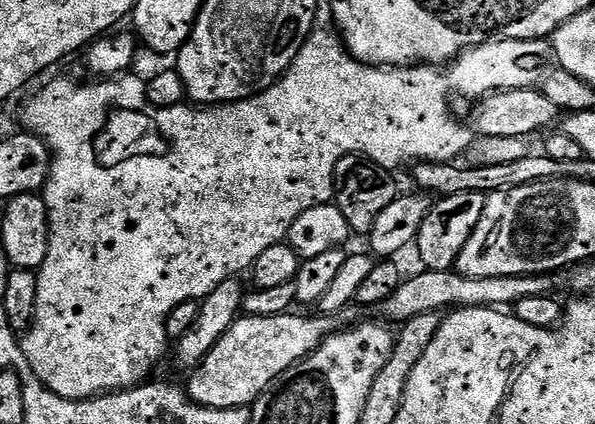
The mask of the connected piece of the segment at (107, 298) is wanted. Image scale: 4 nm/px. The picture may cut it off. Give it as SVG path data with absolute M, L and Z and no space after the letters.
M315 30L315 31L312 31L312 34L311 34L311 37L309 37L309 38L308 38L308 39L307 39L307 41L306 41L306 42L305 42L305 46L301 46L301 50L300 50L300 51L299 51L299 53L298 53L298 54L297 54L297 58L296 58L296 59L295 59L295 60L294 60L294 61L293 61L293 62L292 62L292 64L291 64L291 65L290 65L290 66L289 66L289 70L288 70L288 71L287 71L287 73L286 73L286 74L285 74L285 75L283 75L283 76L282 76L282 78L280 78L280 79L279 79L279 81L278 81L278 82L277 82L277 83L276 83L276 84L274 84L274 86L273 86L273 87L272 87L272 88L270 88L270 89L269 89L269 90L265 90L265 91L264 91L264 92L262 92L262 93L261 93L261 94L257 94L257 95L256 95L256 96L250 96L250 98L249 98L249 99L248 99L248 100L238 100L238 101L237 101L237 102L233 102L233 103L232 103L232 104L221 104L221 105L218 105L218 106L184 106L184 105L183 105L183 104L178 104L178 105L177 105L177 106L173 106L173 107L172 107L172 108L158 108L158 107L157 107L157 106L153 106L153 105L152 105L152 104L150 104L150 103L149 103L149 101L148 101L148 100L147 100L147 85L146 85L146 83L144 83L144 81L143 81L143 80L142 80L142 79L141 79L141 80L140 80L140 81L139 81L139 80L138 80L138 78L137 78L137 77L135 77L135 74L124 74L124 75L121 75L121 76L117 76L117 77L114 77L114 78L103 78L103 79L100 79L100 80L99 80L99 81L98 81L98 82L91 82L91 83L95 83L95 84L74 84L74 82L73 82L73 81L71 81L71 80L55 80L55 81L53 81L53 82L52 82L52 84L47 84L47 85L45 85L45 86L44 86L44 88L43 88L43 89L41 89L41 90L40 90L40 92L39 92L39 93L37 93L37 94L36 94L36 96L35 96L35 97L33 97L33 98L32 98L32 100L31 100L31 101L29 101L29 102L28 102L28 104L27 104L27 105L25 105L25 106L24 106L24 108L23 108L23 120L22 120L22 116L21 116L21 124L22 124L22 127L23 127L23 128L24 128L24 129L26 129L26 131L28 131L28 132L30 132L30 133L31 133L31 135L32 135L32 136L39 136L39 137L40 137L40 138L42 138L42 139L43 139L43 140L46 140L46 141L47 141L47 146L48 146L48 148L50 148L50 149L51 149L51 155L52 155L52 157L53 157L53 159L52 159L52 161L51 161L51 175L50 175L50 176L48 176L48 177L47 177L47 183L46 183L46 185L45 185L45 187L44 187L44 188L43 188L43 189L42 189L42 192L41 192L41 195L42 195L42 198L43 198L43 200L44 200L44 202L46 202L46 204L47 204L47 209L49 209L49 211L50 211L50 212L51 212L51 238L50 238L50 240L49 240L49 254L48 254L48 255L47 255L47 258L46 258L46 260L45 260L45 262L44 262L44 263L43 263L43 267L42 267L42 268L40 268L40 269L38 269L38 272L37 272L37 275L38 275L38 277L39 277L39 285L38 285L38 286L37 286L37 314L36 314L36 315L35 315L35 321L34 321L34 322L32 322L32 324L31 324L31 329L30 329L30 330L29 330L29 331L28 331L28 332L27 332L27 333L25 333L25 335L24 335L24 336L23 336L23 337L22 337L22 340L21 340L21 347L22 347L22 350L23 350L23 353L24 353L24 354L25 354L25 358L26 358L26 359L27 359L27 361L28 361L28 362L29 362L29 366L33 366L33 374L37 374L37 378L38 378L38 379L39 379L39 381L41 381L41 383L42 383L42 384L43 384L43 385L45 385L45 387L47 387L47 388L48 388L48 389L49 389L49 390L53 390L53 394L57 394L57 395L58 395L58 396L60 396L60 397L61 397L61 398L65 398L65 399L66 399L66 400L94 400L94 399L95 399L95 397L97 397L97 396L106 396L106 395L108 395L108 394L110 394L110 393L112 393L112 392L122 392L122 391L124 391L124 390L126 390L126 389L128 389L128 388L137 388L137 387L139 387L139 385L141 385L141 384L146 384L146 383L148 383L148 381L150 381L150 380L151 380L151 379L152 379L152 376L151 376L151 371L153 371L153 370L154 370L154 368L155 368L155 367L157 367L157 366L158 366L158 364L159 364L159 359L161 359L161 358L162 358L162 356L163 356L163 355L165 355L165 354L166 354L166 352L167 352L167 355L168 355L168 352L169 352L169 341L168 341L168 338L167 338L167 319L168 319L168 318L169 318L169 314L170 314L170 313L171 313L171 312L172 312L172 310L173 310L173 309L175 309L175 308L176 308L176 307L177 307L177 306L181 306L181 305L182 305L182 304L184 304L184 303L185 303L185 302L189 302L189 301L190 301L190 300L193 300L193 301L196 301L196 302L202 302L202 301L204 301L204 300L206 300L206 299L207 299L207 295L208 295L208 294L210 294L210 292L212 292L212 291L213 291L213 290L217 290L217 286L221 286L221 282L225 282L225 281L226 281L226 280L230 280L230 279L232 279L232 278L235 278L235 277L238 277L238 276L239 276L239 275L240 275L240 274L243 274L243 273L239 273L239 272L243 272L243 271L245 271L245 270L246 270L246 268L247 268L247 271L248 271L248 269L250 269L250 268L251 268L251 267L252 267L252 266L254 266L254 265L255 265L255 263L256 263L256 262L257 262L257 258L261 258L261 254L262 254L262 253L263 253L263 251L265 251L265 250L269 250L269 246L273 246L273 245L274 245L274 244L282 244L282 243L284 243L284 241L286 241L286 238L287 238L287 231L288 231L288 230L290 230L290 228L291 228L291 227L292 227L292 226L293 226L293 222L297 222L297 218L301 218L301 214L302 214L302 213L303 213L303 212L304 212L304 211L305 211L305 210L309 210L309 209L310 209L310 208L312 208L312 207L313 207L313 206L317 206L317 205L318 205L318 204L329 204L329 203L332 203L332 201L334 201L334 198L335 198L335 167L336 167L336 166L337 166L337 162L341 162L341 158L345 158L345 157L346 157L346 156L354 156L354 155L356 155L356 154L358 154L358 155L361 155L361 156L368 156L368 157L369 157L369 158L370 158L370 160L372 160L372 161L373 161L373 162L377 162L377 163L378 163L378 164L380 164L380 166L381 166L381 167L382 167L382 168L386 168L386 169L388 169L388 170L396 170L396 169L395 169L395 168L399 168L399 167L401 167L401 166L402 166L402 164L407 164L407 163L409 163L409 164L408 164L408 165L410 165L410 164L411 164L411 163L412 163L412 162L422 162L422 163L424 163L424 164L450 164L450 163L452 163L452 162L455 162L455 161L458 161L458 160L459 160L459 159L460 159L460 157L462 157L462 155L463 155L463 151L464 151L464 150L466 150L466 149L467 149L467 148L468 148L468 146L469 146L469 145L470 145L470 144L471 144L471 141L472 141L472 139L473 139L473 132L472 132L472 129L471 129L471 128L470 128L470 127L468 127L468 125L467 125L467 124L466 124L466 123L464 123L464 121L463 121L463 124L464 124L464 125L463 125L463 124L462 124L462 122L461 122L461 121L459 121L459 120L458 120L458 118L457 118L457 117L455 117L455 116L454 116L454 114L453 114L453 113L451 113L451 108L450 108L450 106L449 106L449 105L447 105L447 99L449 99L449 98L450 98L450 96L451 96L451 95L453 95L453 94L454 94L454 92L460 92L460 94L461 94L461 95L463 95L463 96L475 96L475 97L474 97L474 98L482 98L482 97L485 97L485 96L490 96L490 95L491 95L491 93L493 93L493 92L505 92L505 91L507 91L507 89L508 89L508 88L535 88L535 87L536 87L536 85L538 85L538 84L539 84L539 83L540 83L540 81L542 81L542 80L543 80L543 79L544 79L544 76L545 76L545 73L546 73L546 72L547 72L547 71L548 71L548 68L549 68L549 65L547 65L547 63L549 63L549 62L550 62L550 63L552 63L552 60L553 60L553 49L552 49L552 47L551 47L551 45L550 45L550 43L548 43L548 41L547 41L547 40L546 40L546 39L541 39L541 40L492 40L492 41L491 41L491 43L490 43L490 44L483 44L483 45L482 45L482 46L480 46L480 47L479 47L479 48L468 48L468 49L466 49L466 51L464 51L464 52L463 52L463 53L462 53L462 55L460 55L460 56L459 56L459 57L458 57L458 59L456 59L456 60L455 60L455 61L454 61L454 63L452 63L452 64L451 64L451 65L450 65L450 67L448 67L448 68L447 68L447 69L446 69L446 70L440 70L440 69L439 69L439 68L438 68L438 67L435 67L435 66L404 66L404 67L402 67L402 68L384 68L384 67L382 67L382 66L372 66L372 65L370 65L370 64L362 64L362 63L361 63L361 61L360 61L360 60L355 60L355 59L353 59L353 57L352 57L352 56L351 56L351 53L350 53L350 52L348 52L348 50L347 50L347 46L346 46L346 44L344 44L344 43L343 43L343 41L342 41L342 39L340 39L340 37L339 37L339 36L338 36L338 35L336 35L336 33L335 33L335 32L334 32L334 31L331 31L331 32L332 32L332 33L331 33L331 32L319 32L319 31L320 31L320 30Z

